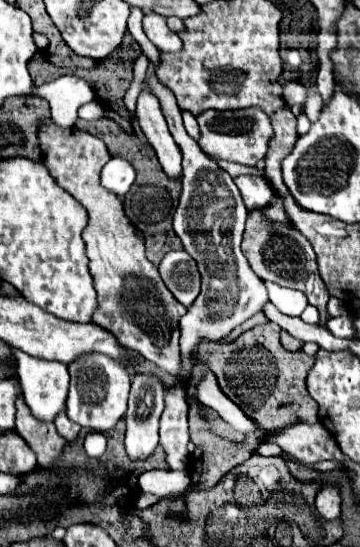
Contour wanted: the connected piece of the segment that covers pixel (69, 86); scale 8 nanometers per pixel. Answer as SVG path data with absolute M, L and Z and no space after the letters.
M61 76L53 82L33 86L31 96L39 96L51 106L51 120L61 128L73 128L77 110L95 98L91 86L77 76Z

